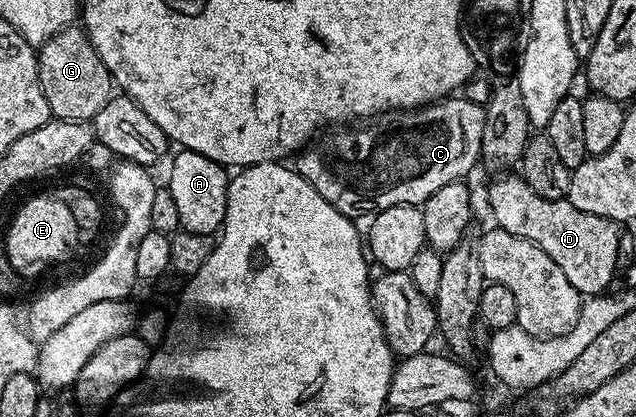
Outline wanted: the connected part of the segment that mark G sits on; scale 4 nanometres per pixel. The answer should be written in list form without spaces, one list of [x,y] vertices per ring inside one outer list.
[[[76,25],[60,30],[51,40],[47,40],[37,50],[37,67],[39,68],[39,84],[43,88],[43,96],[47,96],[49,112],[53,118],[62,118],[68,122],[88,122],[97,115],[99,108],[107,104],[107,100],[114,97],[115,83],[107,72],[103,60],[99,60],[99,52],[89,42],[84,29]]]

